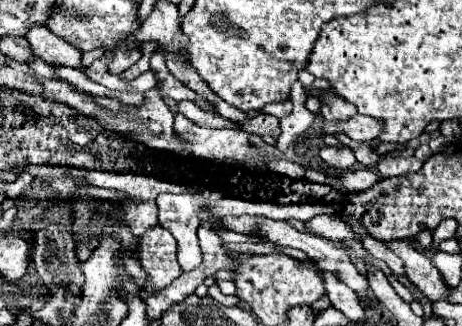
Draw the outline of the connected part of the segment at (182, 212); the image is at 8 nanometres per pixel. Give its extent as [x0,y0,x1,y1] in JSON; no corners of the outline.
[157,192,205,272]

